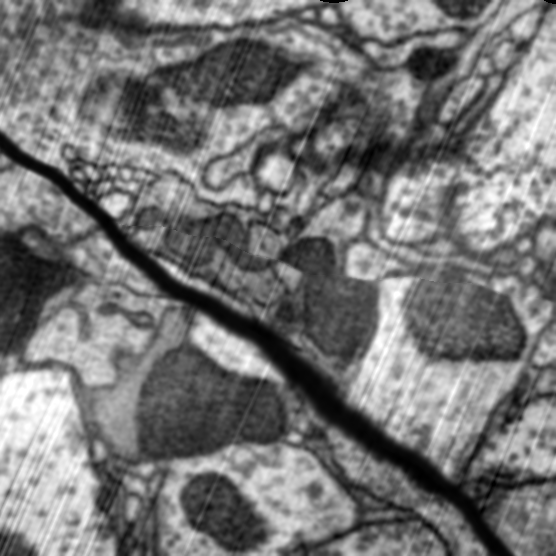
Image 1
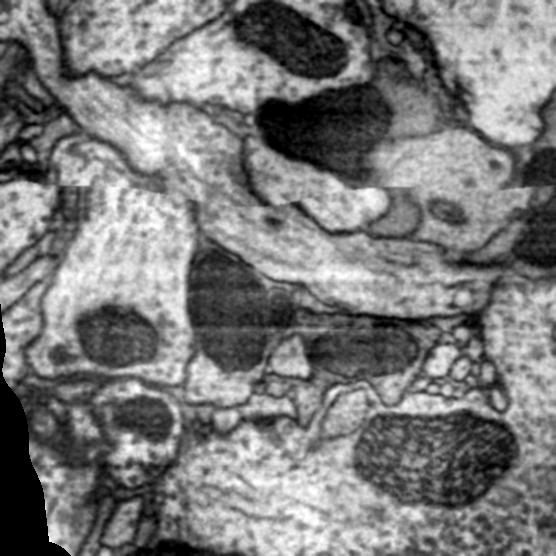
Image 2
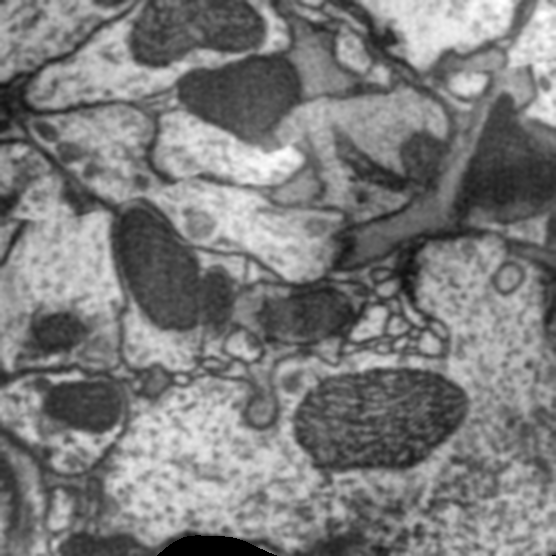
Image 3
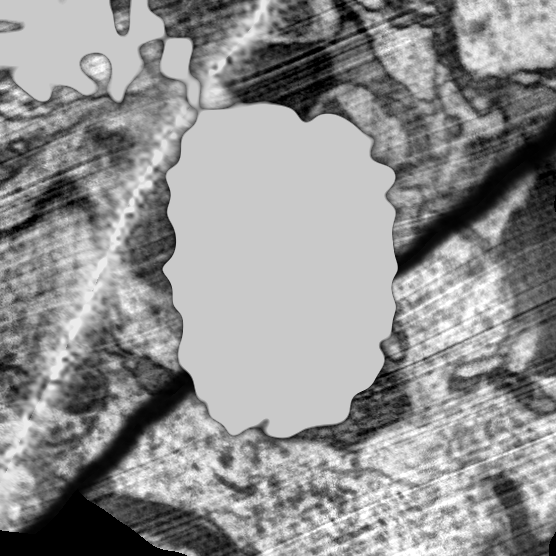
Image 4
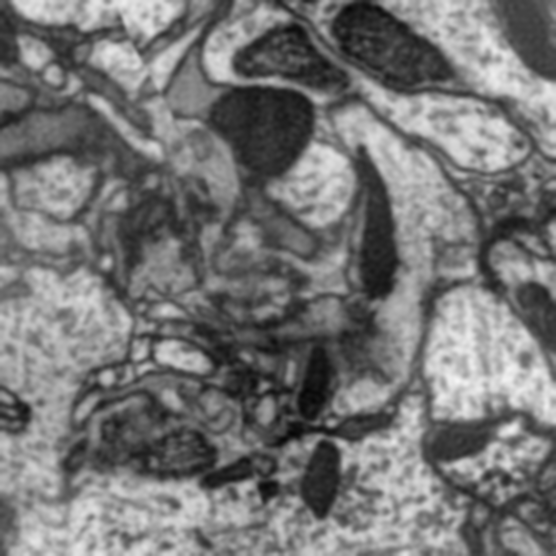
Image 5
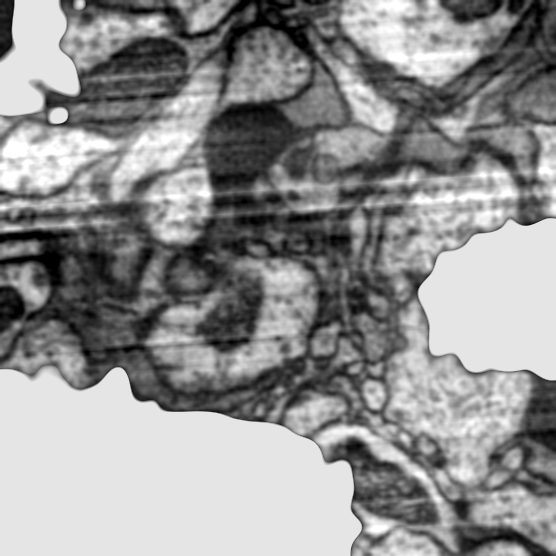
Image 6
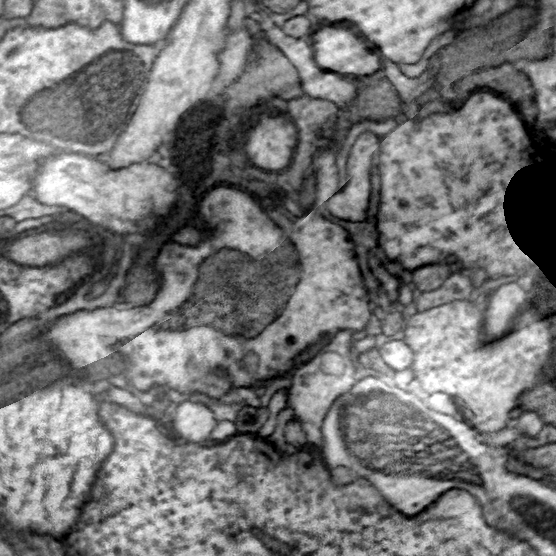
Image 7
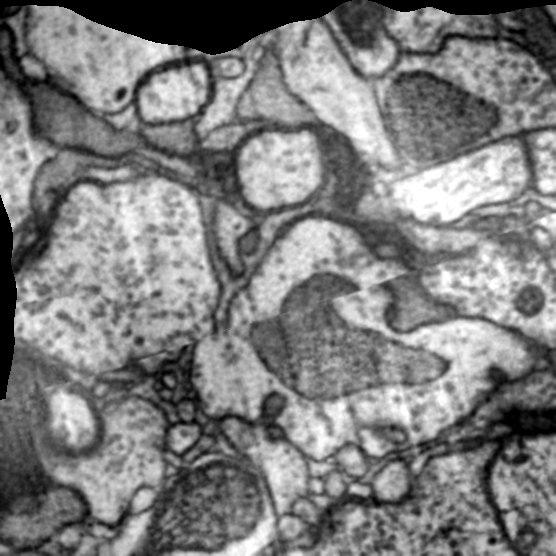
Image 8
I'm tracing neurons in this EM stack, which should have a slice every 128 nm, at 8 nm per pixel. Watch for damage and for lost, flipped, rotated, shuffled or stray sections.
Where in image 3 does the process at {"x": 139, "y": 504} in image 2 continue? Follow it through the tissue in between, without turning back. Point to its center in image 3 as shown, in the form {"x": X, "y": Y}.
{"x": 62, "y": 515}

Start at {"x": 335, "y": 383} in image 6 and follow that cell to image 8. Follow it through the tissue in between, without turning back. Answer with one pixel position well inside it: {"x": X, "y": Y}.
{"x": 205, "y": 443}

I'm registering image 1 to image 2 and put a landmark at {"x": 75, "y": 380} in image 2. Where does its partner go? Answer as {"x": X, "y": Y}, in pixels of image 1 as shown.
{"x": 486, "y": 252}

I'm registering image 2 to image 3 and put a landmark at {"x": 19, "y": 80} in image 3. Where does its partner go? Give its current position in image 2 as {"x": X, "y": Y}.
{"x": 93, "y": 88}

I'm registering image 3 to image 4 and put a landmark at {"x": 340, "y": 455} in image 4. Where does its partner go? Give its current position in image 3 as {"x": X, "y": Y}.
{"x": 397, "y": 473}

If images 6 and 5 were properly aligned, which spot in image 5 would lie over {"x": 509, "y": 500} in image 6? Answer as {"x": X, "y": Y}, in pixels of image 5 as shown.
{"x": 6, "y": 449}

